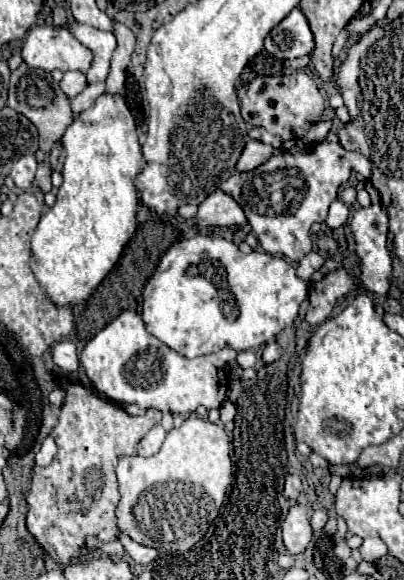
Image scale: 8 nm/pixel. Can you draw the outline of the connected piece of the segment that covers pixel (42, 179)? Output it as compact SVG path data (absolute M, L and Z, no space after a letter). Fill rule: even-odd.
M44 163L38 165L38 173L36 173L36 183L40 187L42 193L48 193L52 189L52 183L50 183L50 167L46 167Z

